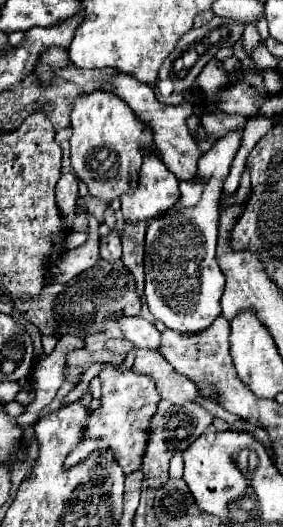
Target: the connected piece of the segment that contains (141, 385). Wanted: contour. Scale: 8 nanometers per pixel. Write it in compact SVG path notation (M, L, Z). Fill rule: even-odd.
M105 367L99 373L99 379L103 383L101 407L93 411L91 421L85 425L85 443L69 453L69 457L65 459L65 467L81 463L91 451L95 451L97 447L105 447L113 451L115 461L123 467L125 475L129 475L141 465L141 457L145 453L145 445L149 437L149 419L157 409L159 393L151 377L135 371L115 371L113 367ZM99 437L103 439L103 445L91 443L93 439Z

